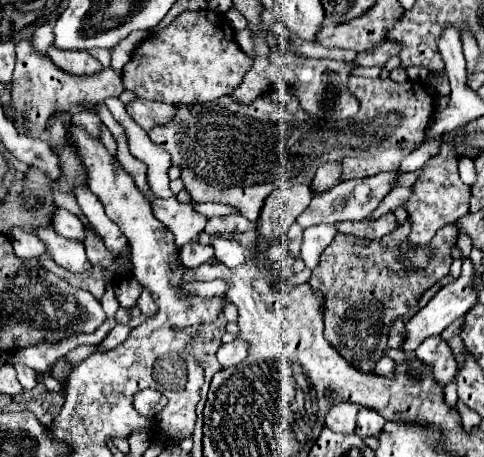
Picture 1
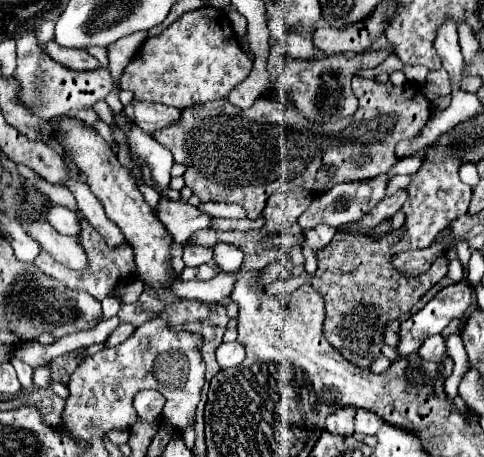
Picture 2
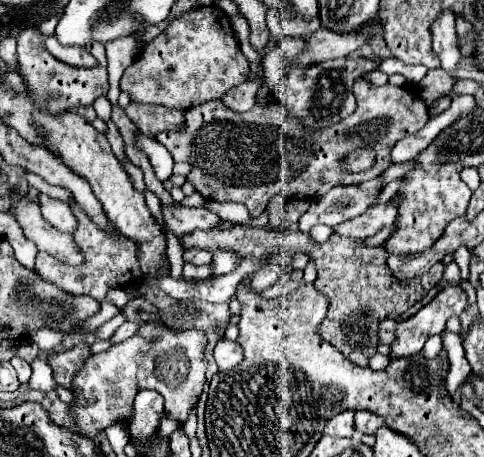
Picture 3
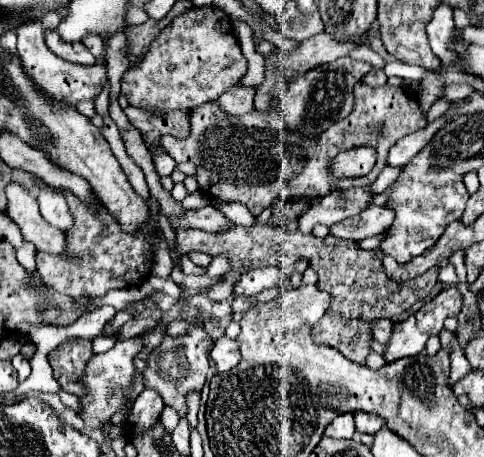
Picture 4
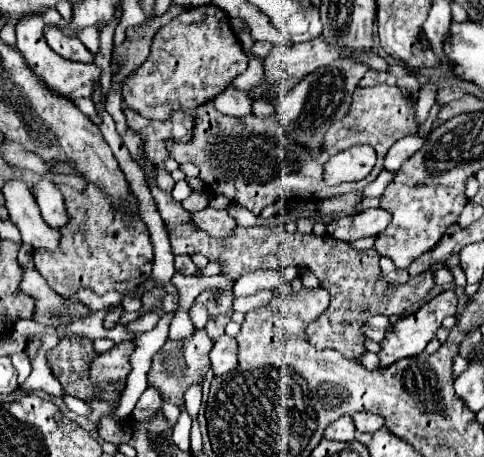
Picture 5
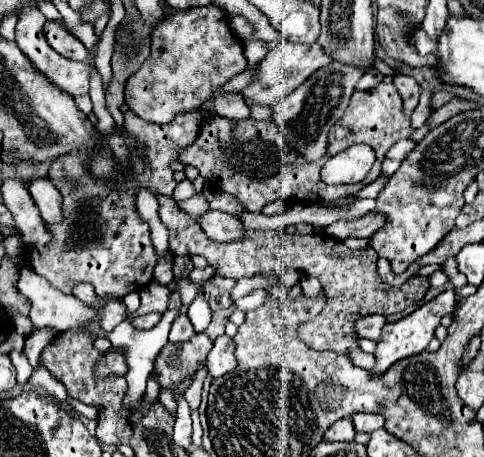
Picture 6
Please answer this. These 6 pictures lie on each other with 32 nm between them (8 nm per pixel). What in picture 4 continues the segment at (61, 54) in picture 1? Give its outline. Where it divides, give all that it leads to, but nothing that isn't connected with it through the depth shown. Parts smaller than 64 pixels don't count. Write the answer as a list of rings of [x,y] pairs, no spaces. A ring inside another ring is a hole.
[[[46,30],[46,44],[48,48],[74,64],[96,64],[96,58],[88,52],[88,48],[84,44],[64,44],[64,40],[60,40],[60,34],[56,30]]]

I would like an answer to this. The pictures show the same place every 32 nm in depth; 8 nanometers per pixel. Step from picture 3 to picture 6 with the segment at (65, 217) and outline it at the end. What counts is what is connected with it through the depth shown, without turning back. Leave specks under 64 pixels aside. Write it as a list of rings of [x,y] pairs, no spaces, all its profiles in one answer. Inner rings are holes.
[[[28,178],[24,182],[42,218],[46,222],[60,222],[62,220],[62,210],[60,210],[62,196],[56,190],[56,186],[48,178]]]

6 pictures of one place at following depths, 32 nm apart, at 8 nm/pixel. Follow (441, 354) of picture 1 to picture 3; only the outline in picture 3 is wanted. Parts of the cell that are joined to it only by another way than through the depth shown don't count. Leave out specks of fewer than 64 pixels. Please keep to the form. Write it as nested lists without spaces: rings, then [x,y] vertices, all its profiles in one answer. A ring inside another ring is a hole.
[[[430,336],[424,344],[422,354],[424,354],[424,358],[436,358],[440,354],[440,350],[442,350],[442,338],[440,336]]]

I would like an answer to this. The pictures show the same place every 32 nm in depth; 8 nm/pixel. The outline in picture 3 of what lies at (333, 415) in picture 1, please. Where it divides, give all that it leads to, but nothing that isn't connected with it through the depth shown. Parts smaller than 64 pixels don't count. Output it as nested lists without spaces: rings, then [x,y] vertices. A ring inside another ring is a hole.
[[[340,412],[332,420],[328,420],[324,434],[338,436],[338,438],[350,438],[354,434],[354,412]]]

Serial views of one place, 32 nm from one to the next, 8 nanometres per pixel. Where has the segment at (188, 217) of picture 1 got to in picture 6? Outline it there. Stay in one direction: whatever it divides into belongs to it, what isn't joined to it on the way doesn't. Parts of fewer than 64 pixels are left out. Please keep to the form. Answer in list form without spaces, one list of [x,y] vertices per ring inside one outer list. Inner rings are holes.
[[[218,210],[206,212],[200,220],[200,226],[208,234],[208,238],[212,238],[216,242],[228,242],[228,240],[244,238],[244,232],[246,232],[240,218],[228,216],[228,214],[218,212]]]

